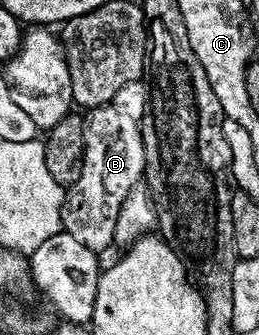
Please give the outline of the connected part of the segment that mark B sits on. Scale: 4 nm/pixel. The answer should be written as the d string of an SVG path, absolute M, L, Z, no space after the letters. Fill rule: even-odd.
M113 104L90 109L84 117L83 126L82 170L79 180L68 187L64 195L62 224L64 233L71 235L73 240L80 241L81 244L99 254L103 252L103 249L112 247L121 205L146 173L144 142L142 127L138 120L129 118L120 107Z

